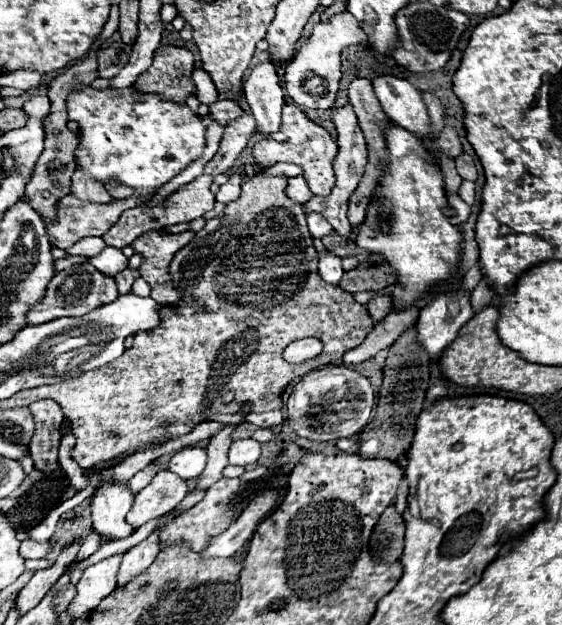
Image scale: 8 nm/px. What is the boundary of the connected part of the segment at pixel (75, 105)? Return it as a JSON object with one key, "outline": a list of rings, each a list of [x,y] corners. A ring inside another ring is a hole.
{"outline":[[[79,86],[67,96],[67,114],[69,120],[79,124],[79,146],[75,150],[77,168],[85,174],[91,174],[97,182],[121,182],[133,188],[135,194],[143,194],[149,190],[159,190],[171,178],[179,176],[191,162],[203,156],[207,146],[207,126],[199,114],[195,114],[187,104],[179,104],[173,100],[165,100],[159,94],[145,94],[129,88],[103,88],[97,90],[93,86]]]}

